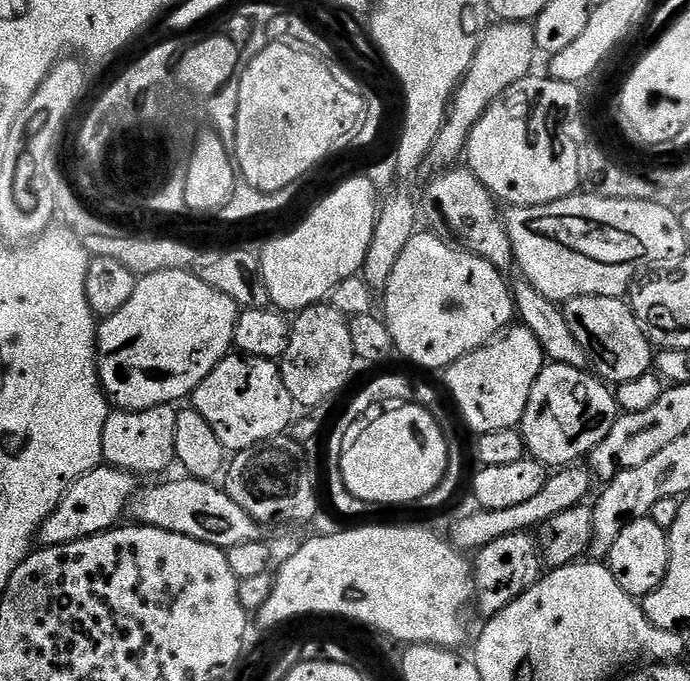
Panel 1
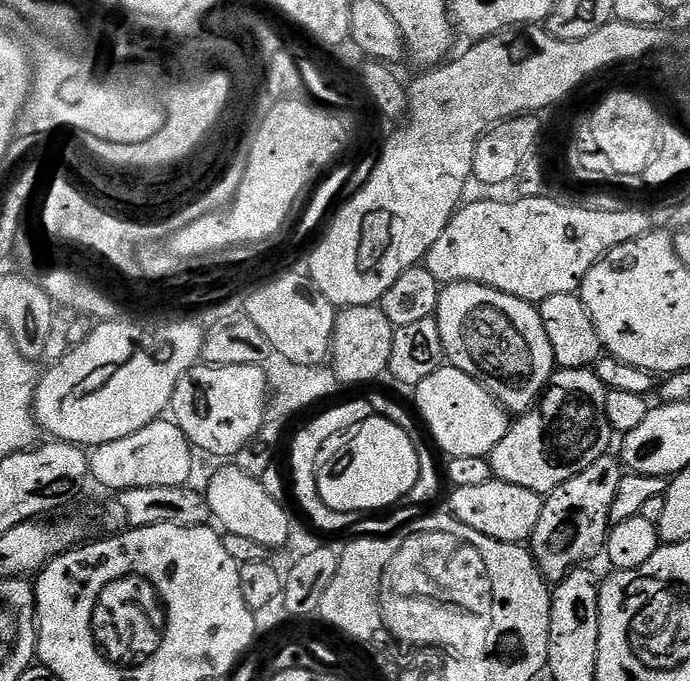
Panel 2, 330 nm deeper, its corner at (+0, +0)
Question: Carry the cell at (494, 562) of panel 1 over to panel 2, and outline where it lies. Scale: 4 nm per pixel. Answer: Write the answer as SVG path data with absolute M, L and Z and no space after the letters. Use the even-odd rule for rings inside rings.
M615 455L598 458L594 466L586 466L582 474L562 482L553 492L547 493L538 526L530 541L530 551L538 570L549 585L565 580L575 568L581 567L595 552L603 553L608 543L608 529L612 524L610 510L618 482L622 482L625 469Z

